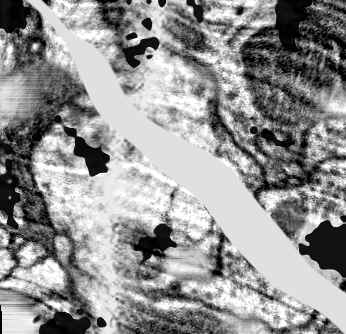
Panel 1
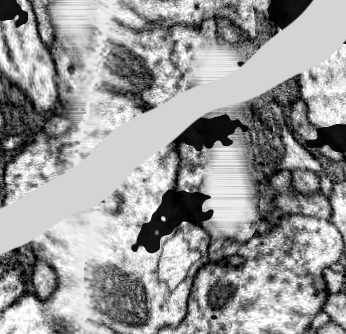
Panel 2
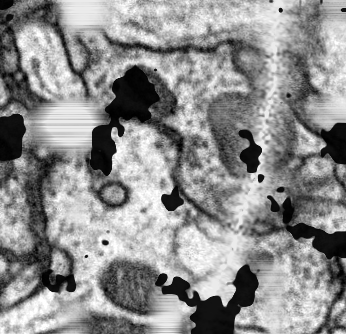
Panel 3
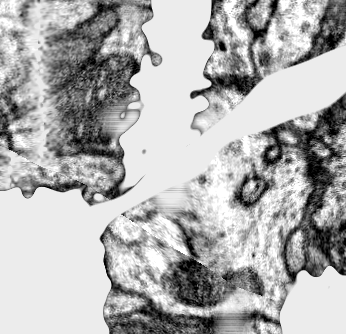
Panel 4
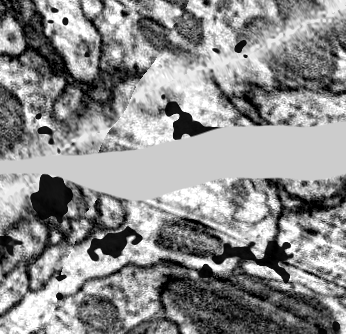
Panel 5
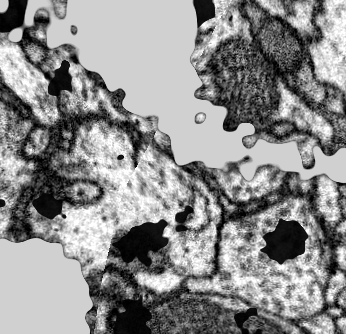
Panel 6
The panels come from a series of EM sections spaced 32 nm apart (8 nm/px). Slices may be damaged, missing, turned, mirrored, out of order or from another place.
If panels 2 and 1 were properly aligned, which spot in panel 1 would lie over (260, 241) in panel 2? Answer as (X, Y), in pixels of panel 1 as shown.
(310, 187)

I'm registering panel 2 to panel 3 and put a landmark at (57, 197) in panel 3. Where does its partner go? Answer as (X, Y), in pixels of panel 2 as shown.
(22, 178)

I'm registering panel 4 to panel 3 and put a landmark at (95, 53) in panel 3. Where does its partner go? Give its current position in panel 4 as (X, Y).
(240, 11)

